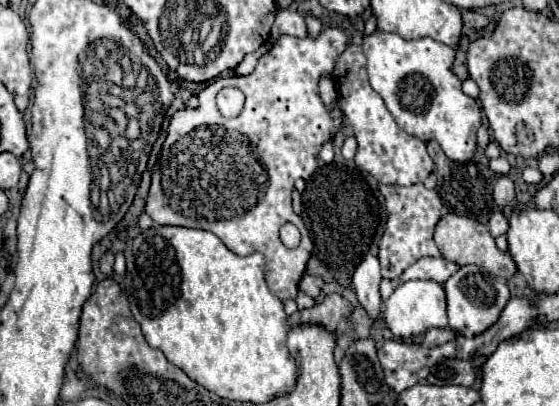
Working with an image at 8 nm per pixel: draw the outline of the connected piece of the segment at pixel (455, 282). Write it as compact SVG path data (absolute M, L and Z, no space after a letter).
M474 264L462 266L456 274L448 278L448 282L442 284L442 288L446 292L448 326L460 332L462 336L476 336L482 334L486 328L490 328L498 320L506 302L510 300L510 290L506 286L506 280L496 278Z

